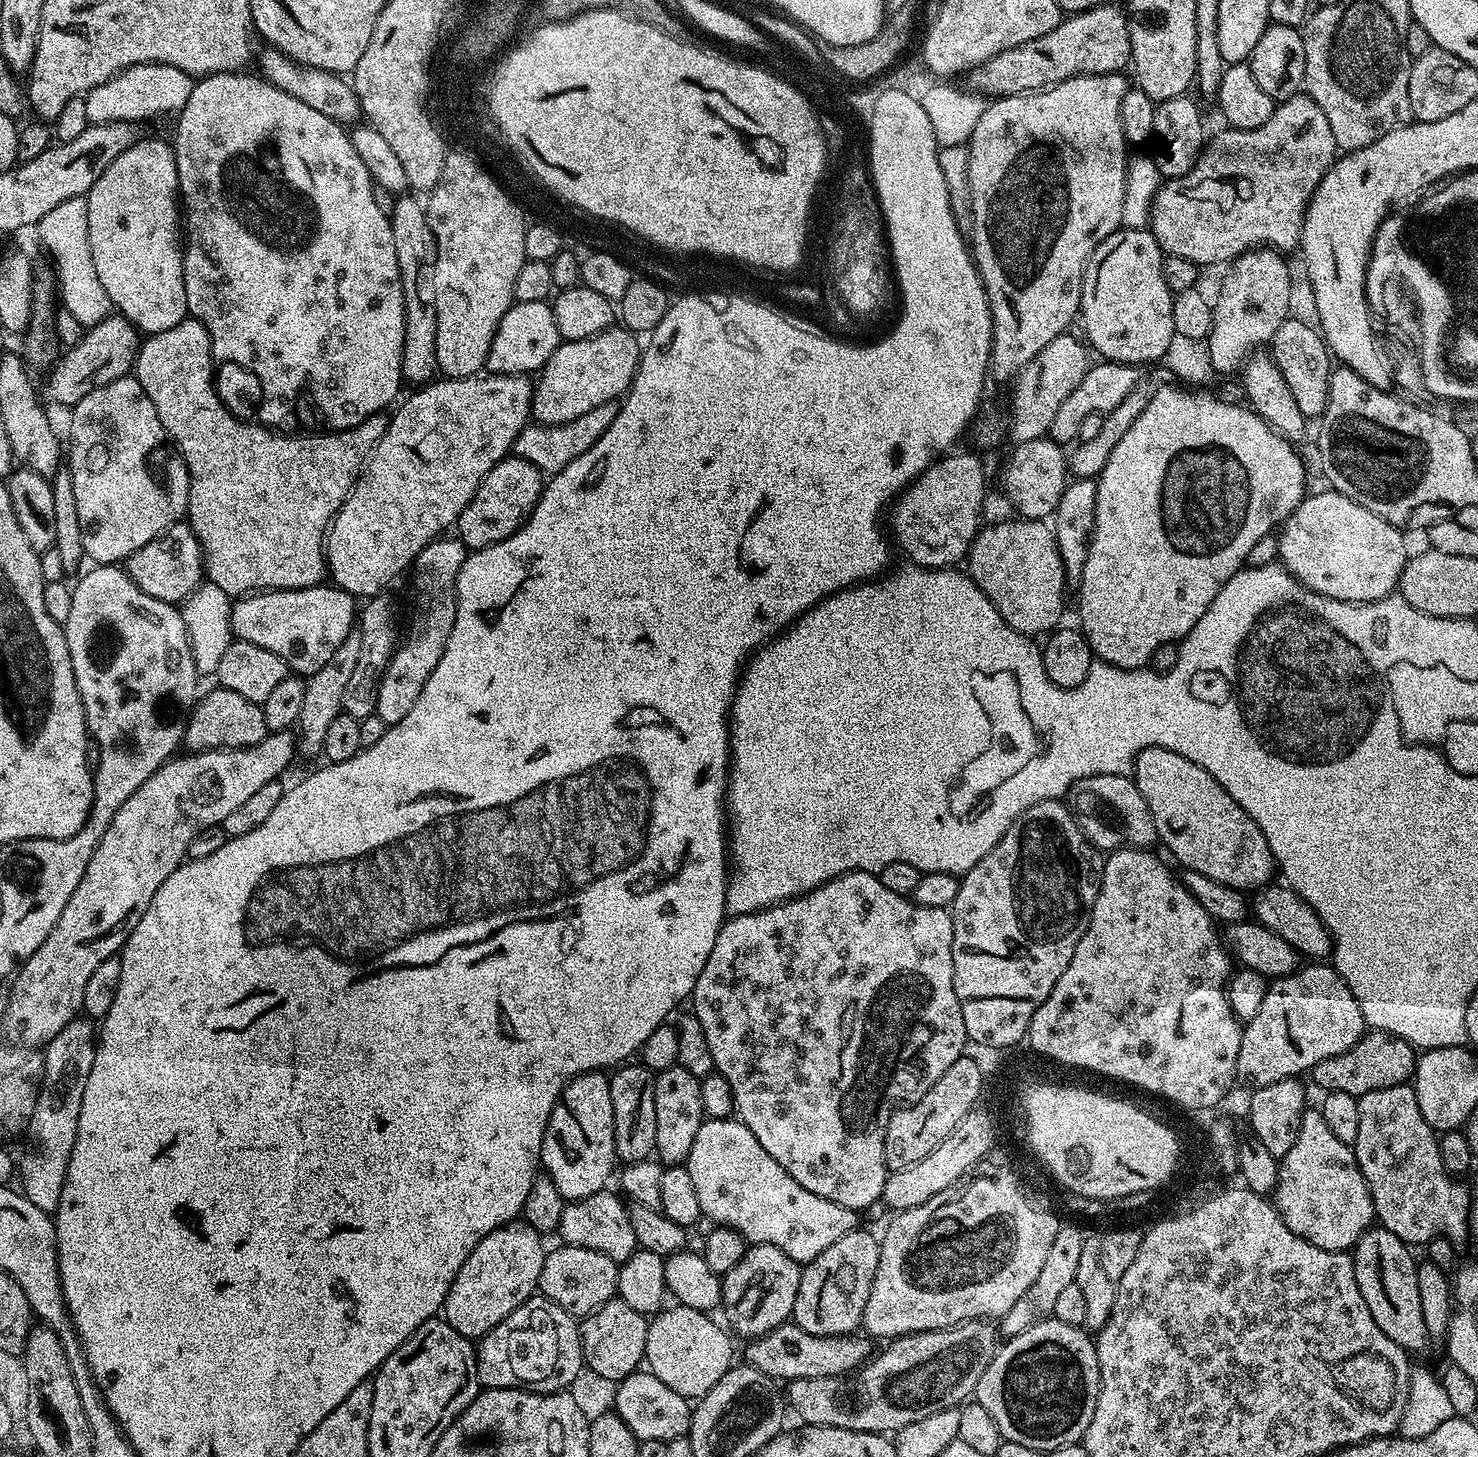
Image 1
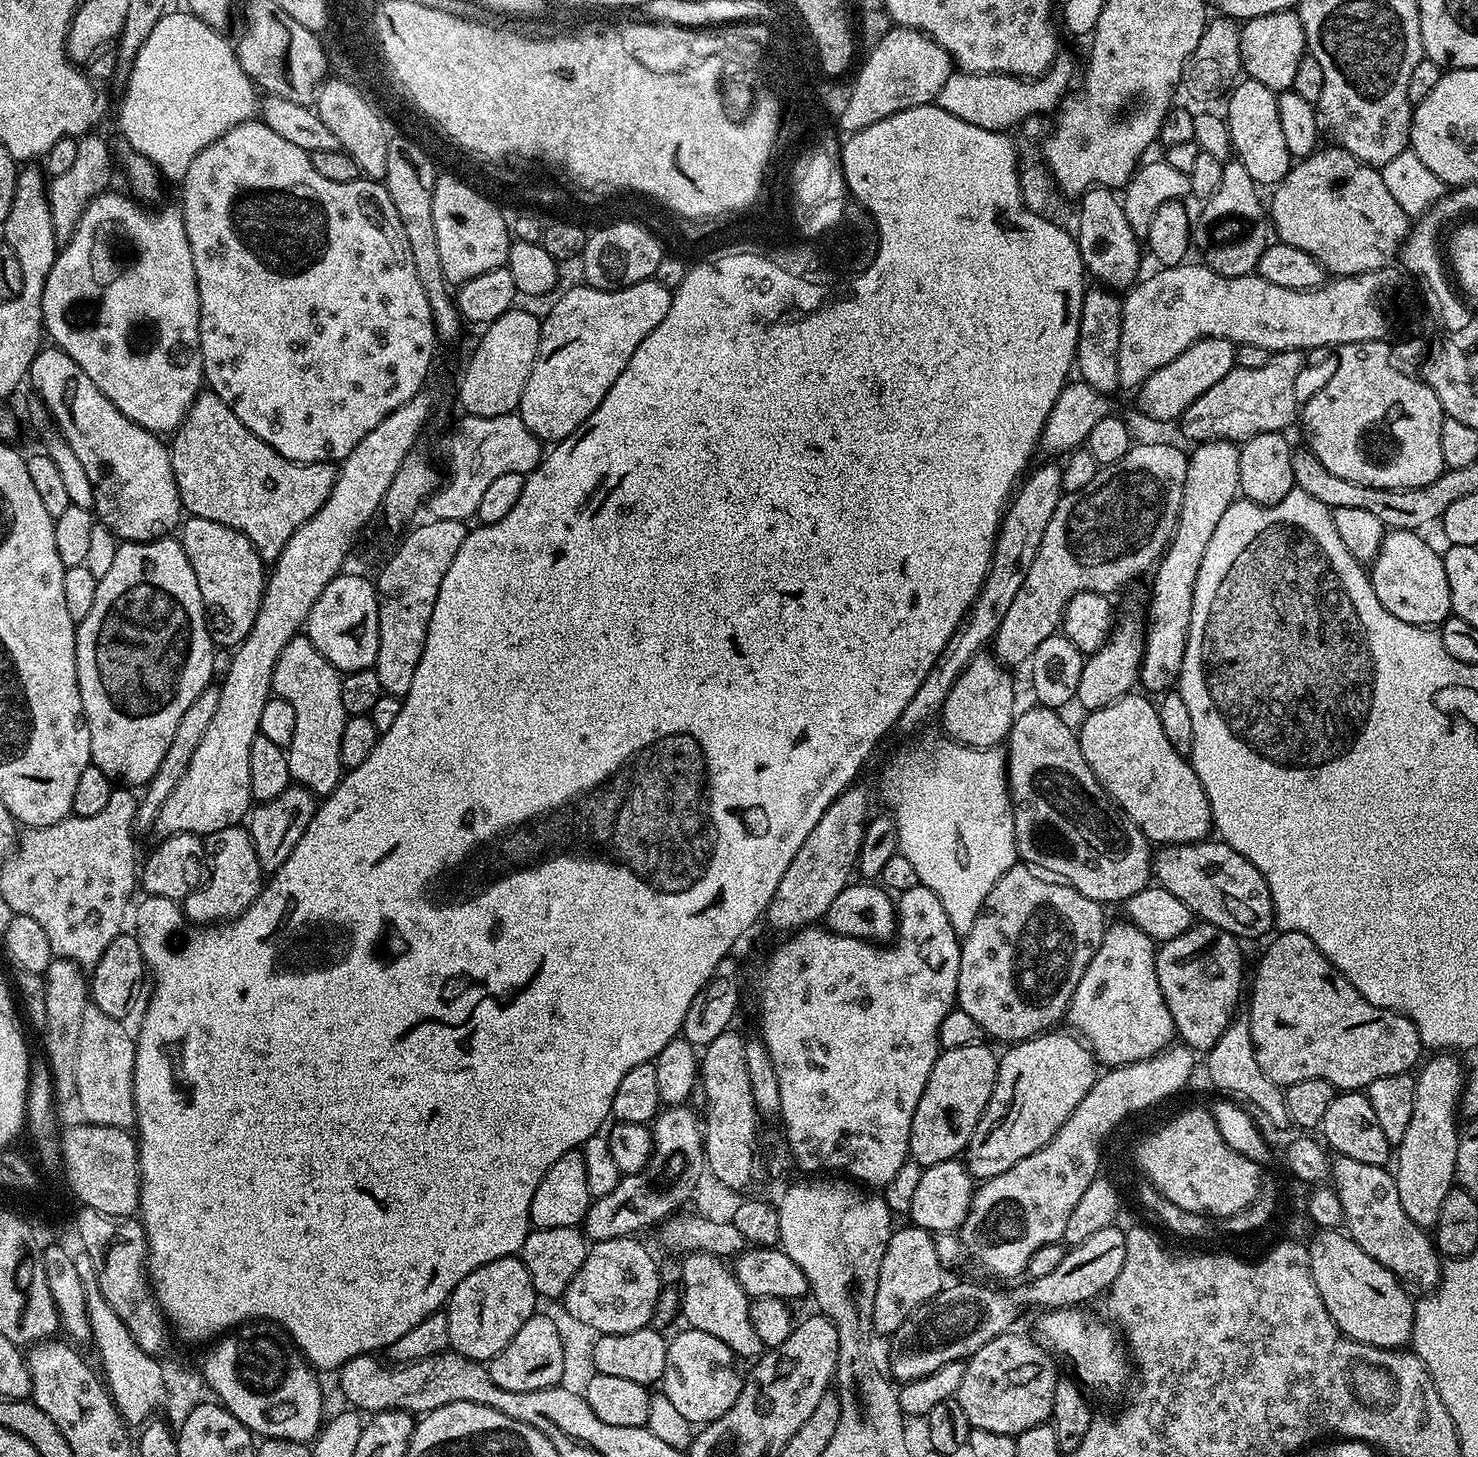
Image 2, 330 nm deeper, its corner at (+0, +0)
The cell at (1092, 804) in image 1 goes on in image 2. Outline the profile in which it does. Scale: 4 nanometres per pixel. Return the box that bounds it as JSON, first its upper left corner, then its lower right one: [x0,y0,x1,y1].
[1006,707,1153,906]

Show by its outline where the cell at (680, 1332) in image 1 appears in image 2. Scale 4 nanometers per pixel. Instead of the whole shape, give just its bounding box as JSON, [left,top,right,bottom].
[662,1328,744,1426]

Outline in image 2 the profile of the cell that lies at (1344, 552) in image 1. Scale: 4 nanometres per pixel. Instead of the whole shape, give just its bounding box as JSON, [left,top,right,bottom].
[1370,531,1452,628]

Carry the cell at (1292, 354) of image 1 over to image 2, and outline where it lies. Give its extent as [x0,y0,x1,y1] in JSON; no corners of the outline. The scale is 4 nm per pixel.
[1178,351,1304,442]

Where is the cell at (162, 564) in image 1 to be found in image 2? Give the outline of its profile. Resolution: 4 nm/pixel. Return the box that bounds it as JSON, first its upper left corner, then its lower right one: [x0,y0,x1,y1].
[178,516,266,649]

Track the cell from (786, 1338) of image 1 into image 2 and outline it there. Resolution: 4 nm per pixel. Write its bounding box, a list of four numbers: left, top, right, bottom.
[679,1252,765,1358]

